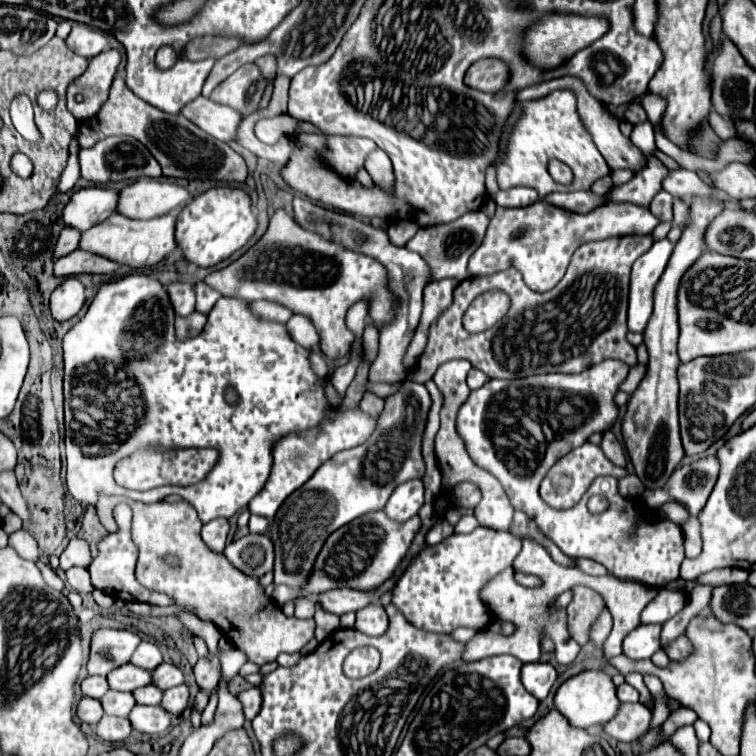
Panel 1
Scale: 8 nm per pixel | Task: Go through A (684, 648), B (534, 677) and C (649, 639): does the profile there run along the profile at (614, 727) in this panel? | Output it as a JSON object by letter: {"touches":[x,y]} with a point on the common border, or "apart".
{"A":"apart","B":"apart","C":"apart"}

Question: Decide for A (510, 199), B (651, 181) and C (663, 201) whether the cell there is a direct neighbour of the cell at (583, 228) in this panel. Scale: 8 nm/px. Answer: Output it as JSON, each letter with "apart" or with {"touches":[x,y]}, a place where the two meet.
{"A":{"touches":[518,206]},"B":{"touches":[627,202]},"C":{"touches":[653,214]}}

